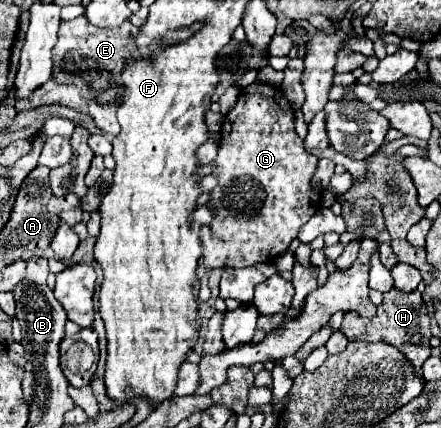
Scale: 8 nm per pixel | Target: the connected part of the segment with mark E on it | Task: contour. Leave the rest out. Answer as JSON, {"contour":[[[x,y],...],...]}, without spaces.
{"contour":[[[86,17],[62,21],[58,31],[58,43],[54,47],[54,75],[46,85],[36,89],[32,97],[18,101],[16,111],[62,103],[66,107],[74,107],[92,115],[104,133],[116,135],[120,131],[116,121],[116,109],[124,95],[124,83],[120,79],[120,73],[126,57],[130,57],[134,49],[136,35],[138,27],[134,27],[130,21],[124,21],[120,27],[114,29],[94,27]]]}

